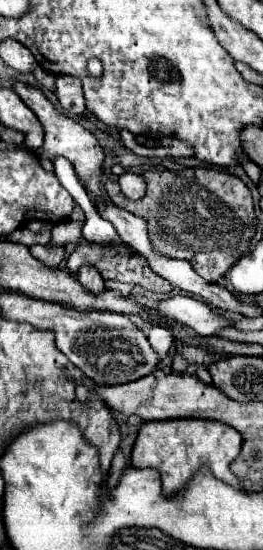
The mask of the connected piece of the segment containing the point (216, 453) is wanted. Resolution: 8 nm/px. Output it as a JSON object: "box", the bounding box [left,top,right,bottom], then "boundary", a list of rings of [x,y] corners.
{"box":[131,419,245,497],"boundary":[[[177,419],[177,421],[149,421],[143,423],[131,453],[131,465],[135,469],[157,469],[161,473],[161,485],[167,497],[183,491],[193,475],[207,467],[217,479],[229,483],[231,487],[245,491],[241,479],[231,471],[231,463],[241,453],[241,433],[233,427],[217,421],[203,419]]]}

